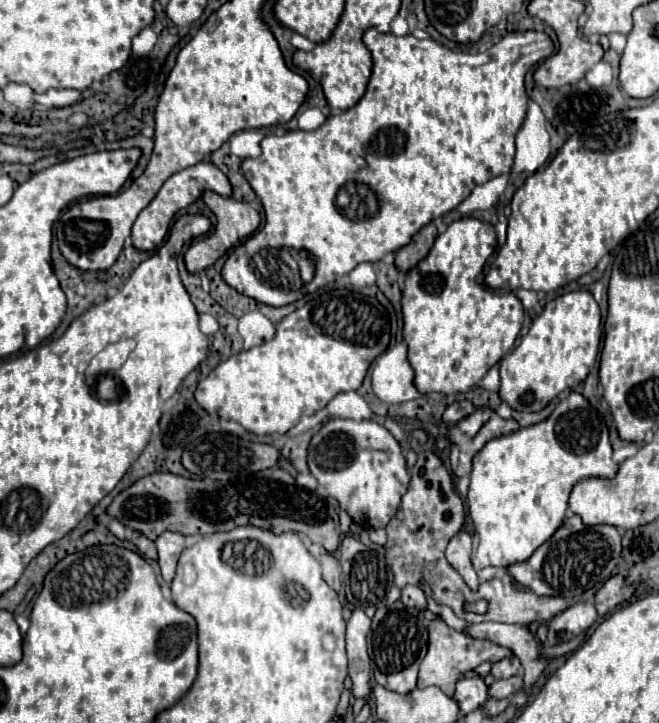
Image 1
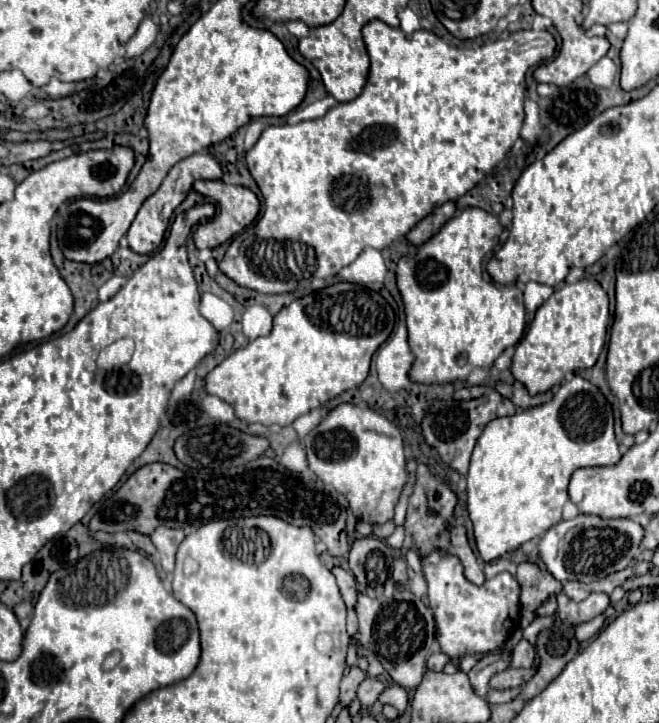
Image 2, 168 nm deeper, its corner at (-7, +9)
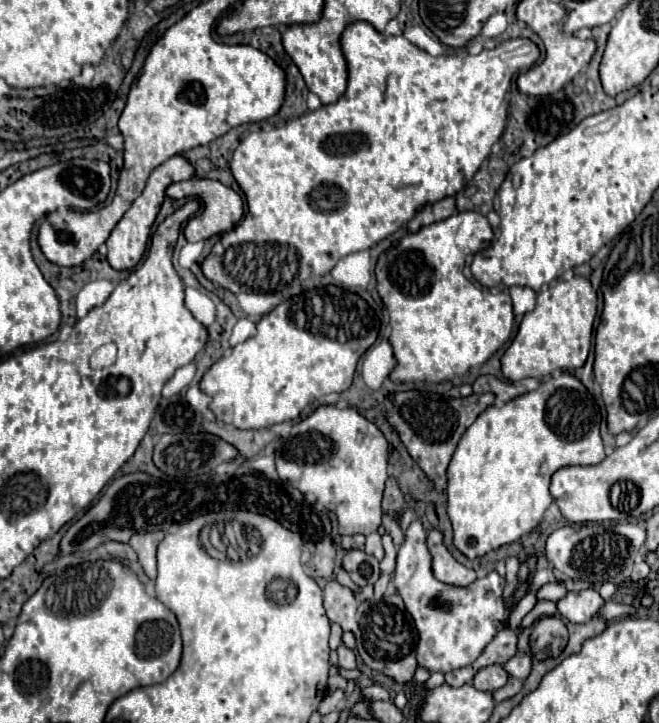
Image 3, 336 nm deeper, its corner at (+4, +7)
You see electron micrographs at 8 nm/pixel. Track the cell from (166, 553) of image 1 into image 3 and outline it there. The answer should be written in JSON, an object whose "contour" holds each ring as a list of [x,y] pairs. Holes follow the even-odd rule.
{"contour":[[[151,531],[151,533],[137,533],[129,539],[129,545],[133,547],[133,551],[139,557],[139,563],[145,571],[145,575],[155,581],[157,575],[157,561],[155,561],[155,553],[157,553],[157,545],[163,539],[161,531]]]}

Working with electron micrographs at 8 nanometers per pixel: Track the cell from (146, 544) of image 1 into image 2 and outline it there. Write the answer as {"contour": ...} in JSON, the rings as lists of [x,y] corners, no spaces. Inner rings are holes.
{"contour":[[[128,531],[128,537],[132,539],[132,543],[136,547],[140,547],[142,551],[146,551],[148,555],[154,555],[156,553],[156,547],[152,545],[152,541],[150,541],[148,535],[142,535],[142,533],[136,533],[136,531]]]}

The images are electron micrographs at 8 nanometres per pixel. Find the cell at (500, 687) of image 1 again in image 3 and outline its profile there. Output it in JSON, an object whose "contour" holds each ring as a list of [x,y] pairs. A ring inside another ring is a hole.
{"contour":[[[489,665],[477,671],[473,677],[473,687],[479,691],[495,691],[507,683],[507,671],[501,665]]]}

